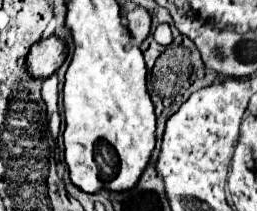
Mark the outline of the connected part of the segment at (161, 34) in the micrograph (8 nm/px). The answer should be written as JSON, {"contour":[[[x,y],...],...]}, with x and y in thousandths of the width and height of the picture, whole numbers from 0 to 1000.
{"contour":[[[650,109],[634,118],[611,118],[603,147],[595,147],[595,185],[619,204],[619,213],[658,213],[665,204],[665,137]]]}

